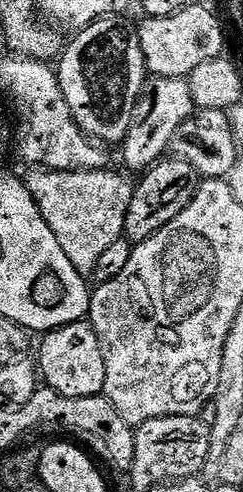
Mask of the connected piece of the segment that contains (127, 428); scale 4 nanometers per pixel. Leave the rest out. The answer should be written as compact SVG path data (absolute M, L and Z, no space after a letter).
M41 386L30 399L33 401L33 416L37 416L37 420L45 420L46 429L58 428L59 431L66 432L69 435L66 437L80 442L98 461L106 460L117 472L131 472L136 450L134 425L123 419L105 395L67 398L55 390Z

